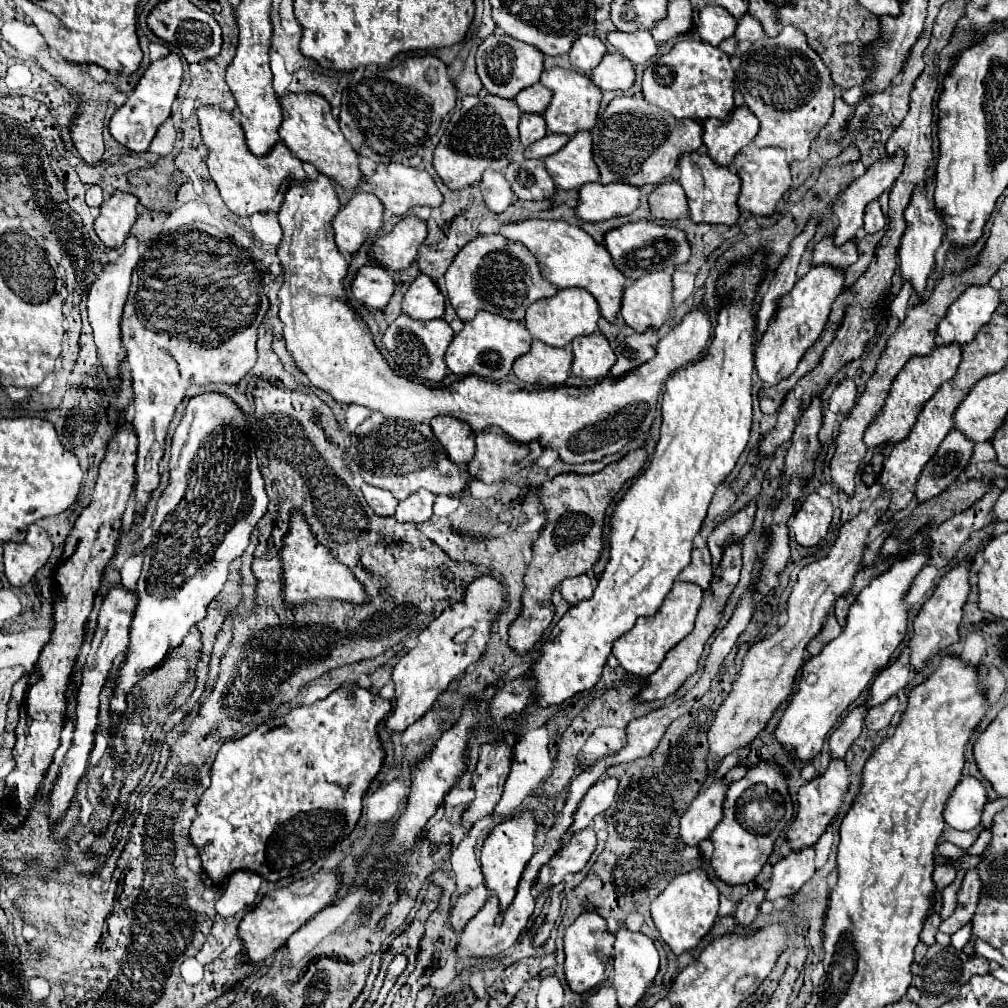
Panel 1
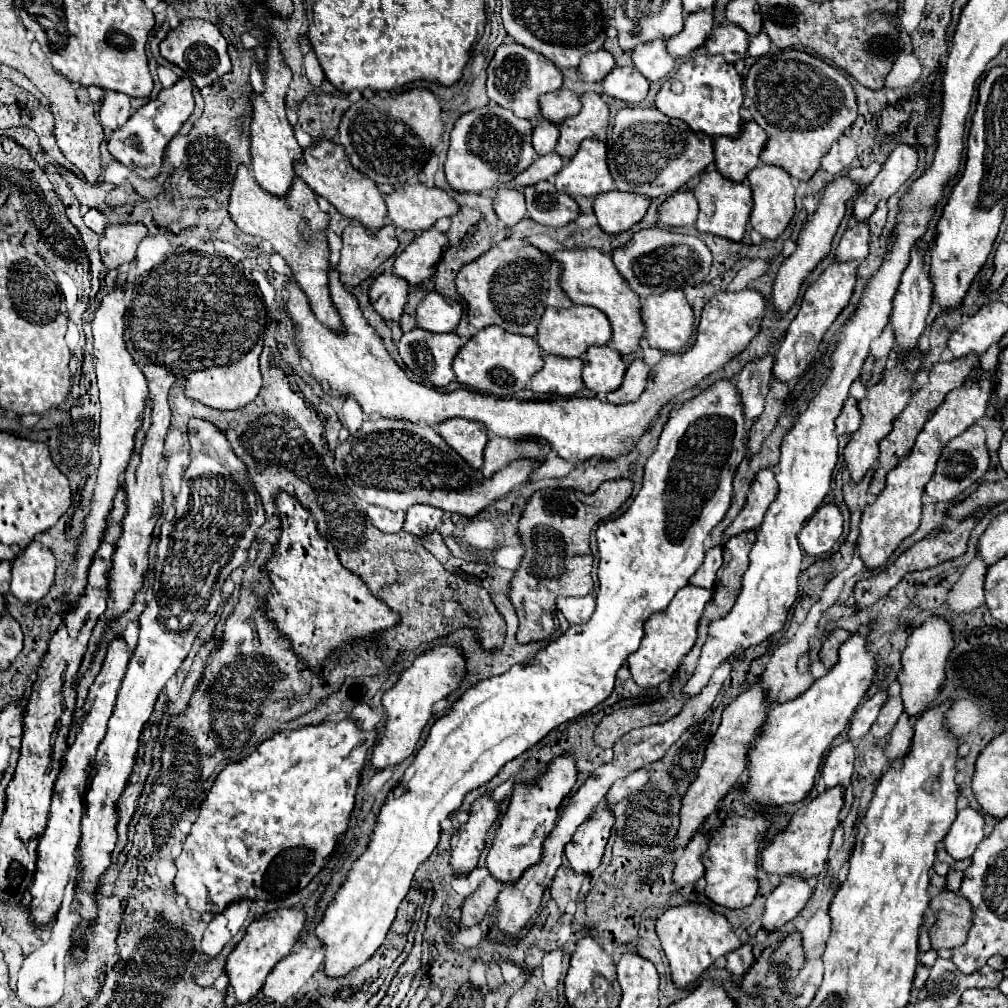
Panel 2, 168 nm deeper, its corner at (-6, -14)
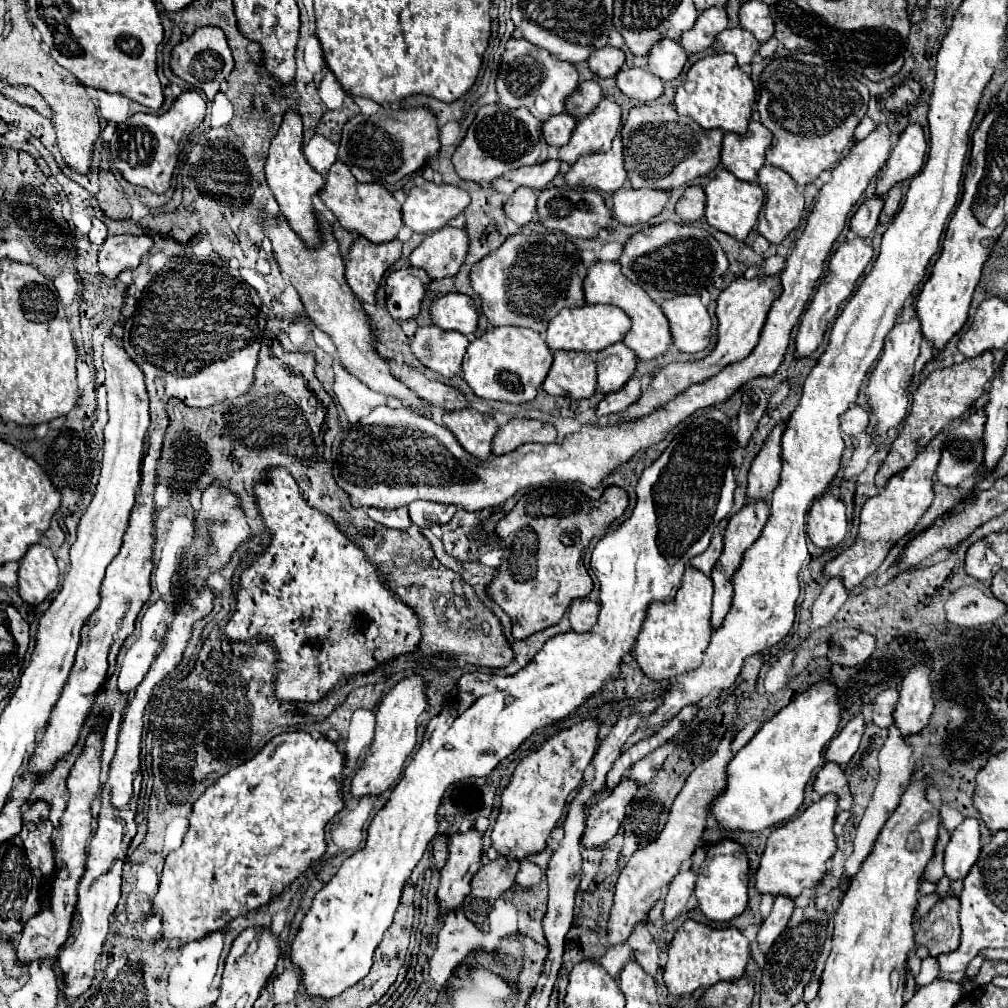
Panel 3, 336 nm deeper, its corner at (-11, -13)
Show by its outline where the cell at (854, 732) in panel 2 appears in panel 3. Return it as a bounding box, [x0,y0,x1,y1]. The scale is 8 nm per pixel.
[824,715,864,767]

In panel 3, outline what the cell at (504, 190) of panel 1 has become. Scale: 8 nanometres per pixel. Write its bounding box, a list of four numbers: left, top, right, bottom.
[504,187,538,225]

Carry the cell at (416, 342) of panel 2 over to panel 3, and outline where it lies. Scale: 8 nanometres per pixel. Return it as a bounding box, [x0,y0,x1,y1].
[412,325,468,379]

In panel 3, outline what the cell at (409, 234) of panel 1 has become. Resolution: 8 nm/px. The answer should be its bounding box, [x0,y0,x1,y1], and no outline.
[410,225,468,279]

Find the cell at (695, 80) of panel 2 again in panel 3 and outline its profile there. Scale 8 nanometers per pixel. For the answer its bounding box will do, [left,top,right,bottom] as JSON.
[674,53,756,135]

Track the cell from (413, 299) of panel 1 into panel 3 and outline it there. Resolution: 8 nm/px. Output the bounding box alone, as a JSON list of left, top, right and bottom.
[432,293,478,335]

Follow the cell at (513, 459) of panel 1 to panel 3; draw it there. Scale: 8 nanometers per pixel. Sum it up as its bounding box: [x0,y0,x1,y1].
[492,417,556,455]

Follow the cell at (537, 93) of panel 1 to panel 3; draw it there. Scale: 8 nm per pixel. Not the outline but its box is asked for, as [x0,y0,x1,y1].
[566,81,602,119]

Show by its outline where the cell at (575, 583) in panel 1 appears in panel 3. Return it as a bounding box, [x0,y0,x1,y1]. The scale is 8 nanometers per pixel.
[568,599,600,633]

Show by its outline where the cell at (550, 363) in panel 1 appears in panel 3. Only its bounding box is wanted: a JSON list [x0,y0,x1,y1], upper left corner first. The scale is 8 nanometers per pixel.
[542,351,596,399]

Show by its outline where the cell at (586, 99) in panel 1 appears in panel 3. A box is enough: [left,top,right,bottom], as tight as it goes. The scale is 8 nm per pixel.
[558,97,622,165]

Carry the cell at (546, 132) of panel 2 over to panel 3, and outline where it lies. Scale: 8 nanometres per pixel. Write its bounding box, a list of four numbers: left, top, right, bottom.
[542,111,576,147]

